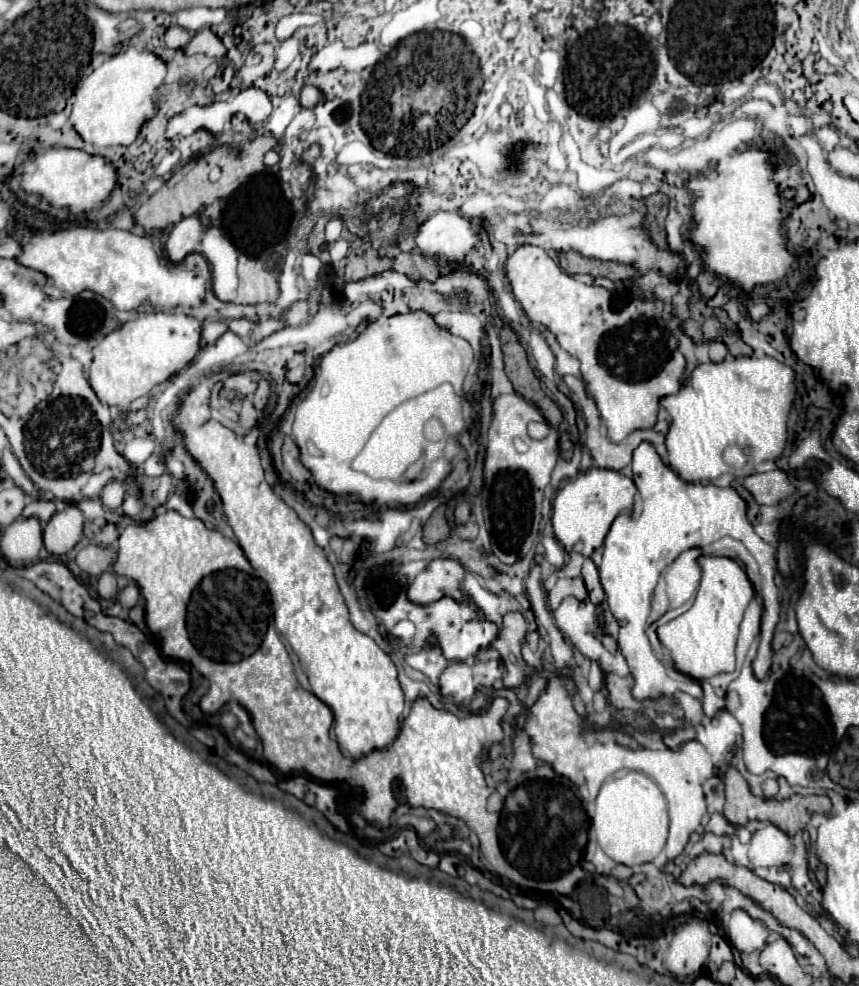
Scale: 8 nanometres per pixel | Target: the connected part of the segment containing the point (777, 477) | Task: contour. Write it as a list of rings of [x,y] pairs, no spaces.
[[[782,470],[746,476],[744,488],[754,496],[758,504],[772,504],[772,506],[784,500],[794,490],[790,484],[790,474]]]

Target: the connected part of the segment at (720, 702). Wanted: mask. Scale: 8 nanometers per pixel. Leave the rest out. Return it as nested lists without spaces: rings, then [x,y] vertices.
[[[704,680],[702,682],[704,688],[704,698],[702,698],[702,706],[704,706],[704,714],[716,714],[718,710],[726,708],[726,700],[714,694],[714,688]]]

